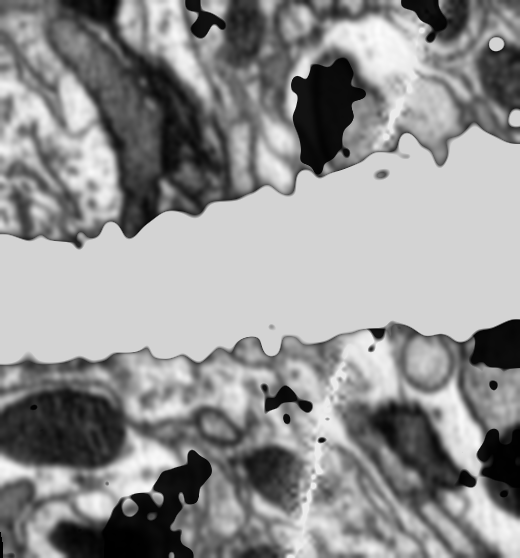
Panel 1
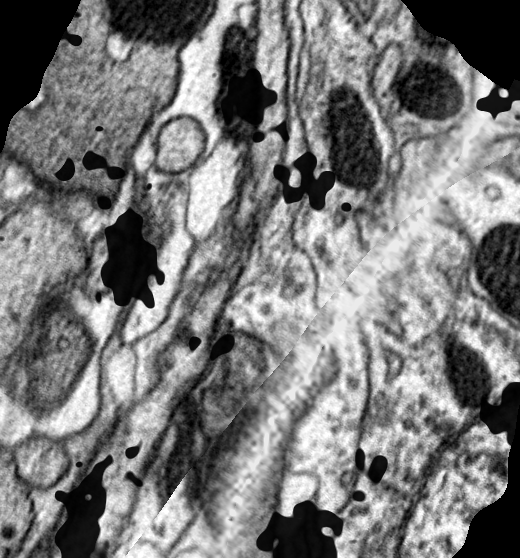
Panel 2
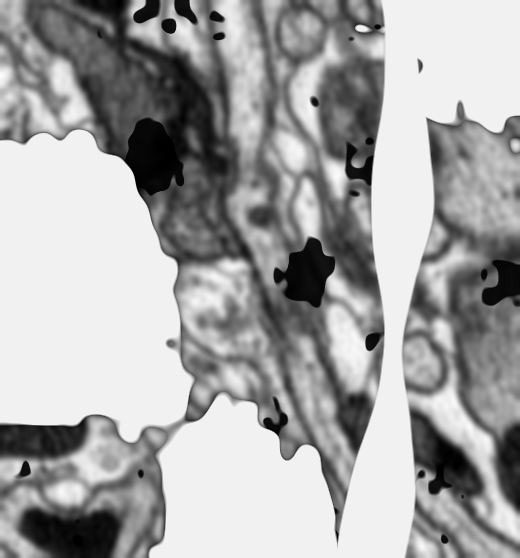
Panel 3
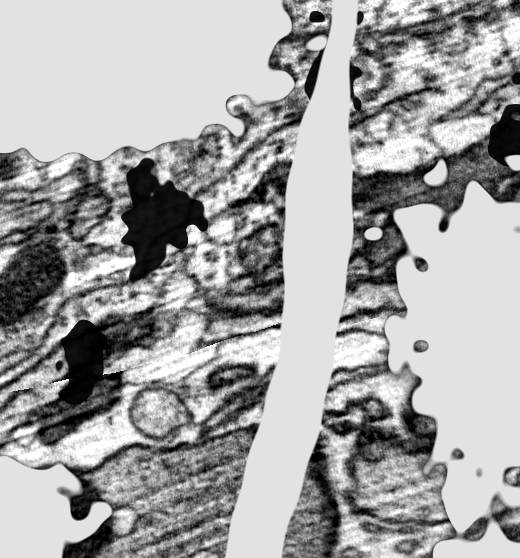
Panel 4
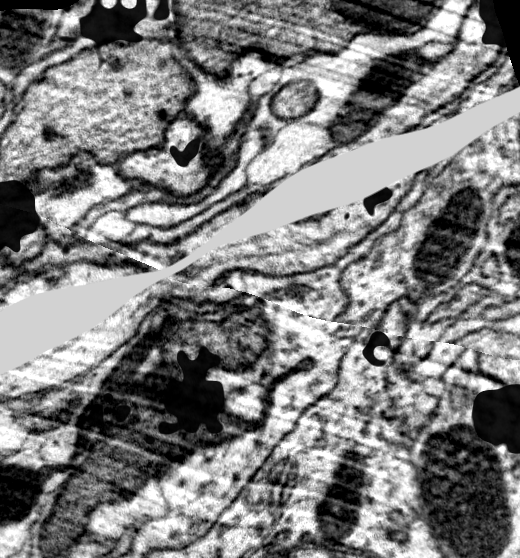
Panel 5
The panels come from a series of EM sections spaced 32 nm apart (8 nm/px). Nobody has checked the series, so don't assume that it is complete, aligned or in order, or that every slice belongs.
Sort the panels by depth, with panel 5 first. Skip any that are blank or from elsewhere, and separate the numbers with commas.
5, 3, 2, 4, 1

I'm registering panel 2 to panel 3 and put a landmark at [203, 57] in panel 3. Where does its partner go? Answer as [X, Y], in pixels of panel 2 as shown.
[144, 508]

